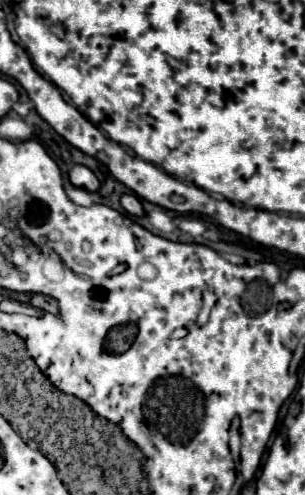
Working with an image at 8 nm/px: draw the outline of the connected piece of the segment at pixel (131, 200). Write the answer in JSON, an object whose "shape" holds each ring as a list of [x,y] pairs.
{"shape":[[[123,194],[121,196],[121,206],[133,216],[143,216],[143,206],[137,200],[137,196],[133,196],[133,194]]]}

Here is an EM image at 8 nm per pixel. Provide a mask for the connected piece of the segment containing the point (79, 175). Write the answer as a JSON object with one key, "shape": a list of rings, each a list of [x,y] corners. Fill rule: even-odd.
{"shape":[[[75,164],[69,170],[69,180],[73,186],[79,186],[79,188],[85,188],[91,192],[95,192],[99,188],[99,180],[95,178],[95,174],[87,166],[81,166],[81,164]]]}

